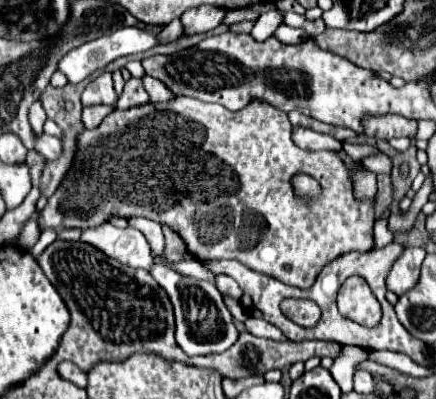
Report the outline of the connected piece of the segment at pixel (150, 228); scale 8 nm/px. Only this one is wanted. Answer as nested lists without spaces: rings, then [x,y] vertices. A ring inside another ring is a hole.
[[[128,218],[128,222],[130,222],[130,226],[138,228],[146,236],[146,240],[152,248],[152,256],[154,258],[164,258],[164,232],[162,232],[162,226],[152,222],[152,220],[146,220],[146,218]]]

